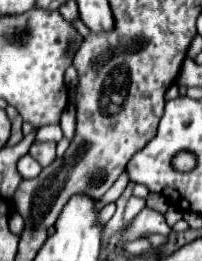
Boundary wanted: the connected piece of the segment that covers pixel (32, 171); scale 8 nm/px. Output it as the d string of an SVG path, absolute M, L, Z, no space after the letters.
M25 154L17 162L17 170L19 170L19 174L23 178L35 178L41 172L41 166L39 166L39 162L35 158L31 158L29 154Z

